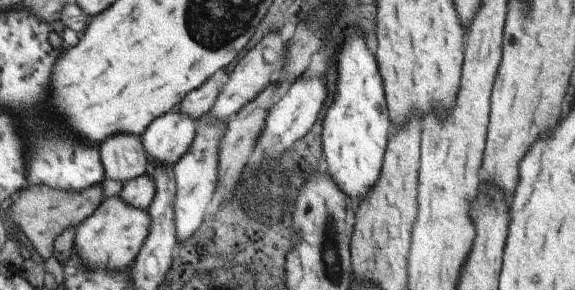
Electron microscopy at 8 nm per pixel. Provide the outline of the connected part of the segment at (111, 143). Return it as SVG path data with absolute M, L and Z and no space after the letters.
M117 133L101 142L98 151L105 178L125 182L150 172L140 136Z

